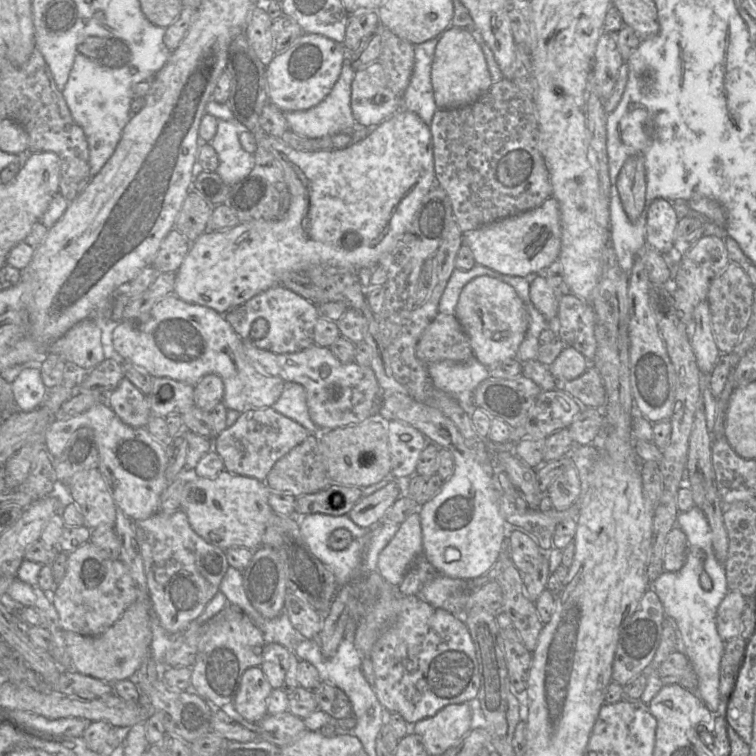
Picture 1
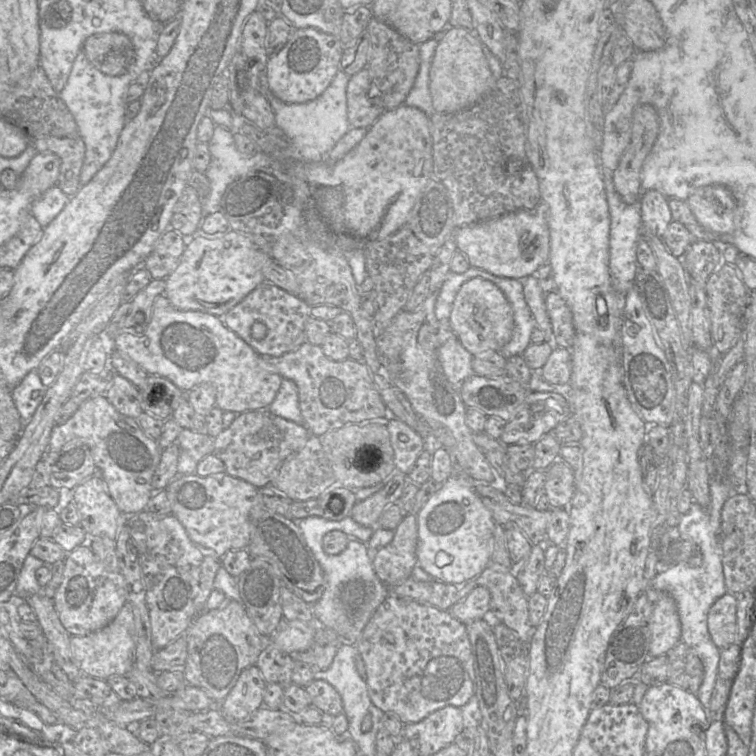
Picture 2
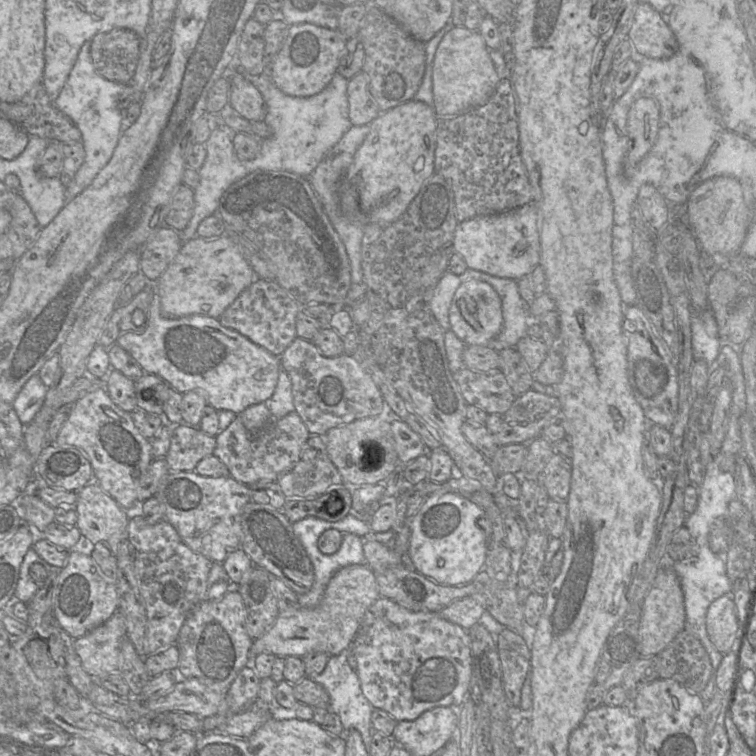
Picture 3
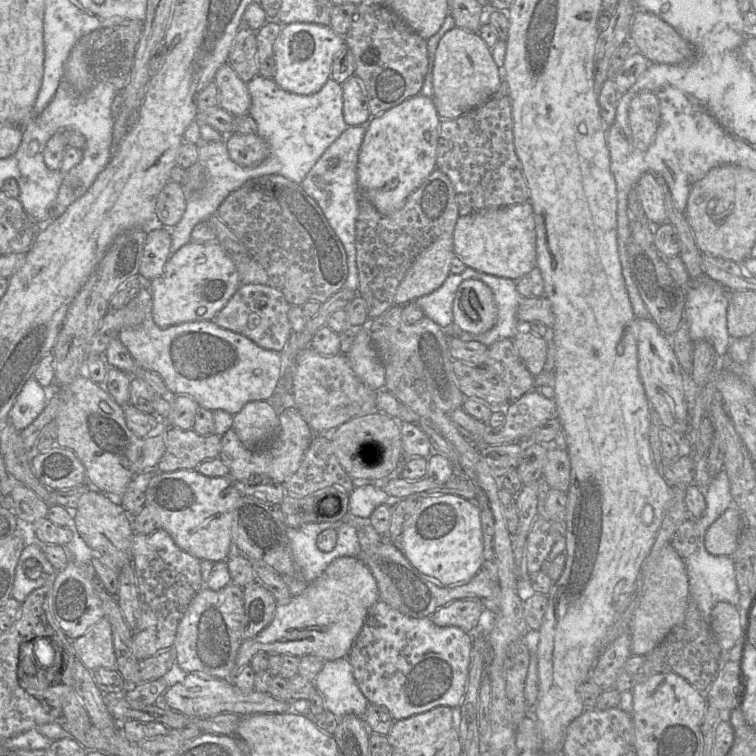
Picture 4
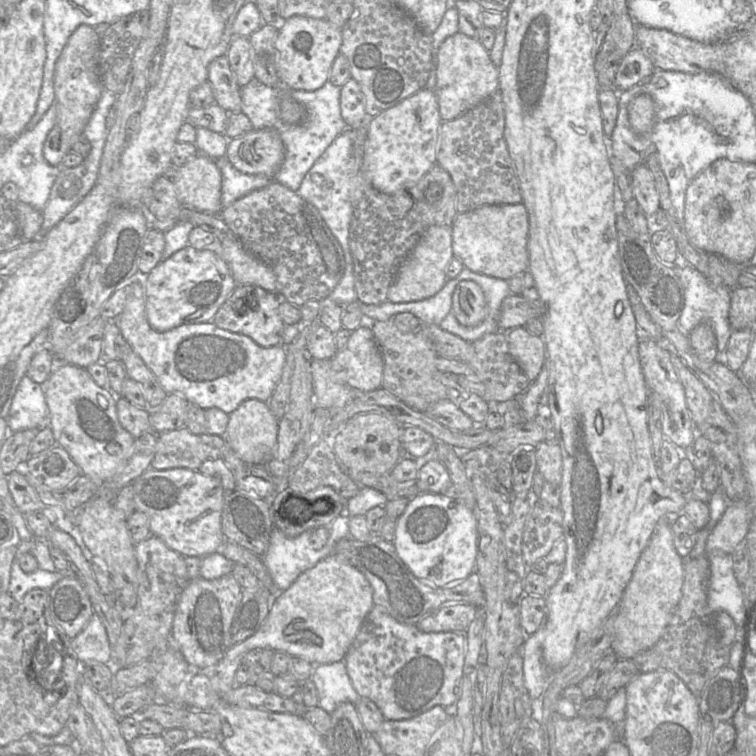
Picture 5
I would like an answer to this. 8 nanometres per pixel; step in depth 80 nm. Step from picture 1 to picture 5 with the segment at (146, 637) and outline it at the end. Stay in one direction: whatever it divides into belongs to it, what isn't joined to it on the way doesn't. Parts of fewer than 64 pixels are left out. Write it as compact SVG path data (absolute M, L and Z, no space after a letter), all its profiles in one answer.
M95 613L83 630L71 639L71 646L80 663L86 661L111 663L111 646L107 632L101 619Z

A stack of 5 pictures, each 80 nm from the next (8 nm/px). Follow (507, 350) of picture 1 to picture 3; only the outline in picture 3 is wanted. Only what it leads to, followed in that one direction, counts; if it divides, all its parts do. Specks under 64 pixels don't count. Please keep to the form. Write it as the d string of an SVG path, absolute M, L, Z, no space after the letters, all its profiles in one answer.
M471 279L456 290L449 310L450 330L466 345L487 344L495 338L503 327L501 299L488 283Z

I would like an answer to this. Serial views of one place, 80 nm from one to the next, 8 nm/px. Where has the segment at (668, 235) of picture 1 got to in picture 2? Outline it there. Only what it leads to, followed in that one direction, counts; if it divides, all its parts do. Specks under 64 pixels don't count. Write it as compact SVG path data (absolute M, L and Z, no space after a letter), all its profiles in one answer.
M647 190L640 197L642 226L658 238L672 222L668 200L656 190Z

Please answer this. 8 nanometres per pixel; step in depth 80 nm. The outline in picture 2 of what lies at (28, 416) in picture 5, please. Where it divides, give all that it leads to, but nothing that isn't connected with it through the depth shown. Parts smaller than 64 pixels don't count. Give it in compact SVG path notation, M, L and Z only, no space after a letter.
M37 370L30 371L11 389L13 402L23 422L28 422L42 402L47 387L41 382Z

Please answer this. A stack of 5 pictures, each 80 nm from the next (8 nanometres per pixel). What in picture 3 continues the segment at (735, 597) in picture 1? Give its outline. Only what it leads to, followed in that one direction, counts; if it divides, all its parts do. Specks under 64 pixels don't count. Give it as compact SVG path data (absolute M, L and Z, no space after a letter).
M723 595L713 601L706 614L706 630L720 653L726 654L738 648L735 646L738 629L737 610L732 597Z

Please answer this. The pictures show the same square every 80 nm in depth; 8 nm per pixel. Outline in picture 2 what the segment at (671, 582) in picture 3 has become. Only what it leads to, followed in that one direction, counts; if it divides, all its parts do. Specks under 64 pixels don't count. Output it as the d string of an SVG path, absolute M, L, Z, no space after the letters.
M667 592L653 595L653 609L649 620L649 655L664 655L681 641L681 623L675 600Z

